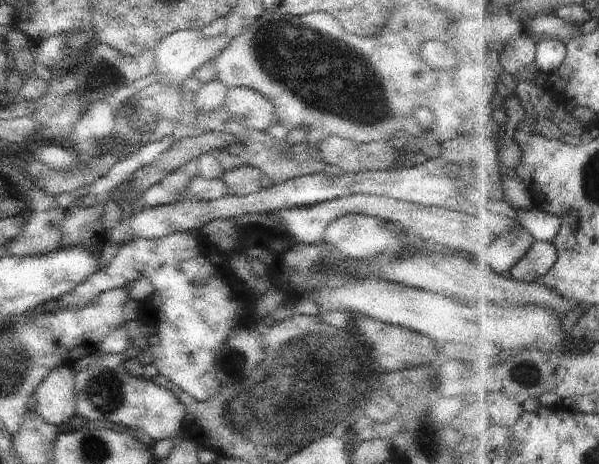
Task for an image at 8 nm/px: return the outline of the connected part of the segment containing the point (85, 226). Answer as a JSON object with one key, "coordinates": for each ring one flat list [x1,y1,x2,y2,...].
{"coordinates":[[99,205,91,207,74,206,66,209,67,217,62,227,61,248,79,246,99,255,109,238,102,224,104,207]]}

